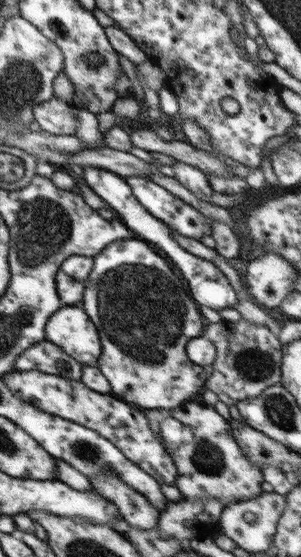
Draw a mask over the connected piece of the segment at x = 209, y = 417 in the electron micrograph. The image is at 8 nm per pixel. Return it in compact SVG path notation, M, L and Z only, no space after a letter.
M198 395L174 410L144 410L148 424L154 434L160 430L160 422L166 418L176 418L192 429L194 438L184 446L172 446L166 441L166 450L176 465L175 486L188 498L220 499L222 504L239 503L260 496L263 474L240 450L237 441L231 435L231 426L212 405L207 405Z

